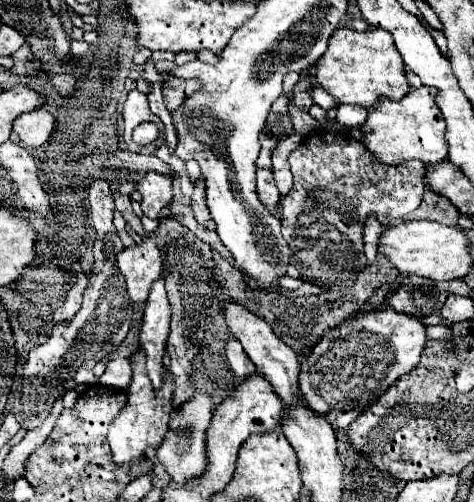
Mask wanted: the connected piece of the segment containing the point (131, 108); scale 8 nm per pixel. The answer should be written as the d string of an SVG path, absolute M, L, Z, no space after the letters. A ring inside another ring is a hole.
M132 90L124 102L124 110L122 110L122 130L124 130L124 142L128 146L128 150L138 152L138 154L150 154L154 152L162 142L164 142L165 130L164 125L158 116L154 116L150 112L148 106L148 98L144 92L140 90ZM142 122L154 122L158 126L158 138L146 146L138 146L132 140L132 130L142 124Z

